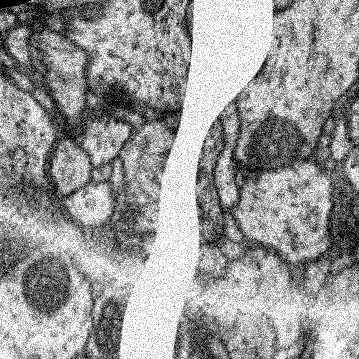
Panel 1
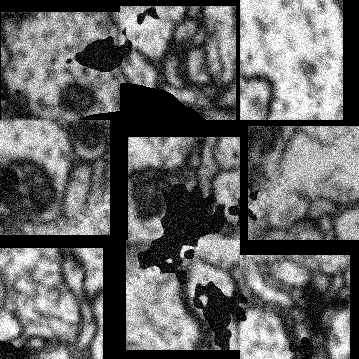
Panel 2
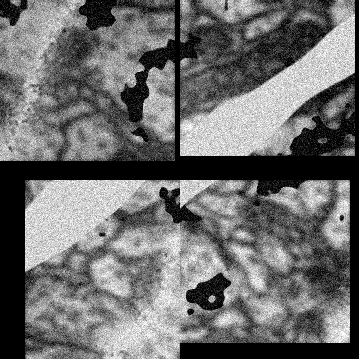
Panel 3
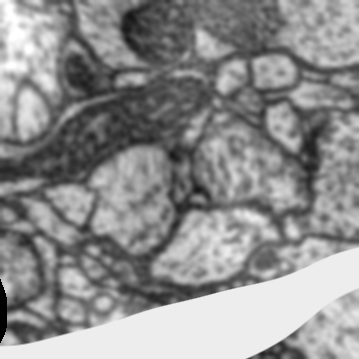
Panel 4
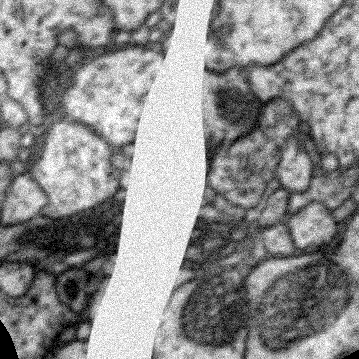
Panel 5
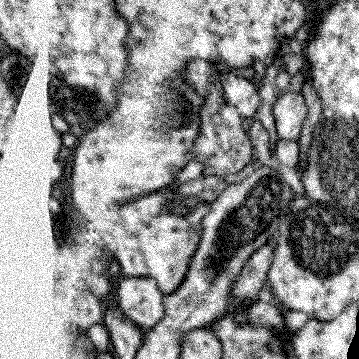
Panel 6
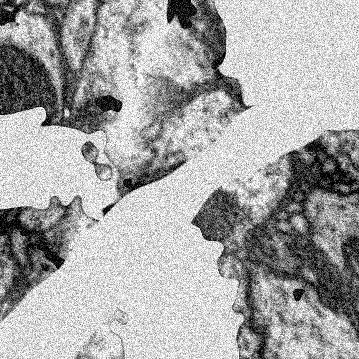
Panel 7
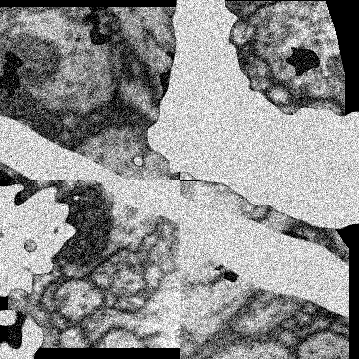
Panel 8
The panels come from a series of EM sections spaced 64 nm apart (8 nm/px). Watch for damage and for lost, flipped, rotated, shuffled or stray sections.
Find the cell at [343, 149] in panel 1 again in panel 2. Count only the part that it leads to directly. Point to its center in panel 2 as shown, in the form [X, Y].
[209, 169]

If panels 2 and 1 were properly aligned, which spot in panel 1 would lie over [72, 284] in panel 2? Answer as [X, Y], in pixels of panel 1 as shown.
[218, 169]

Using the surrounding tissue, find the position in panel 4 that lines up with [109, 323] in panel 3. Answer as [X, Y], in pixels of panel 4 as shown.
[277, 181]

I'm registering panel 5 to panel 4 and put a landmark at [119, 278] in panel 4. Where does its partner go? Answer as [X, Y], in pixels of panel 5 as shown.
[27, 106]

